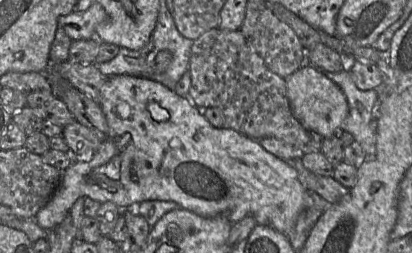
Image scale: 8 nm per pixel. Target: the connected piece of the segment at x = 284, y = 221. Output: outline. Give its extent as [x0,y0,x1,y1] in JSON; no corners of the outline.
[33,74,308,235]

